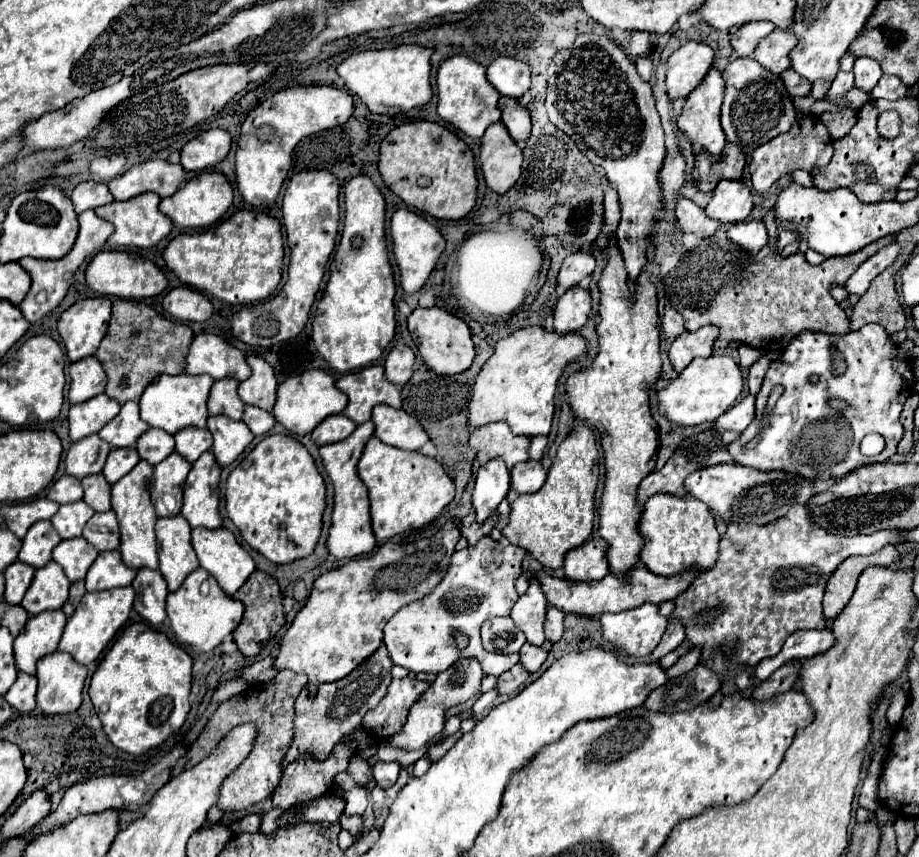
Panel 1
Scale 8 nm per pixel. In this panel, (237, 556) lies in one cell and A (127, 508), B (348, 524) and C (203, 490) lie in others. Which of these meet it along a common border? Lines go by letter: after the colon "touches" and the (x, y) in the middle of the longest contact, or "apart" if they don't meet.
A: apart
B: apart
C: touches (206, 527)

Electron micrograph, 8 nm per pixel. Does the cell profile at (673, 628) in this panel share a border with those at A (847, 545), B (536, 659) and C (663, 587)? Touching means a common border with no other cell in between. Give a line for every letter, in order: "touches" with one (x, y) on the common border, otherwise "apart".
A: touches (681, 623)
B: apart
C: apart

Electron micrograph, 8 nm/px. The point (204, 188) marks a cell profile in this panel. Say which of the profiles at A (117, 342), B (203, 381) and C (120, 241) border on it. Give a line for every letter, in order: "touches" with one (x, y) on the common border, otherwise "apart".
A: apart
B: apart
C: touches (164, 213)

